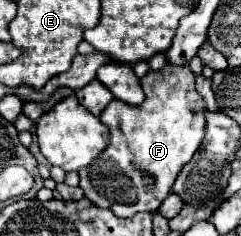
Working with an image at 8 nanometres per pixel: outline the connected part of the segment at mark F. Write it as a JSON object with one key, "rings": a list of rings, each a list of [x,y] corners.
{"rings":[[[167,64],[163,70],[149,70],[141,78],[141,86],[145,92],[145,102],[141,106],[111,100],[111,104],[103,110],[101,122],[109,128],[109,146],[89,164],[89,168],[79,170],[79,188],[85,192],[85,198],[99,208],[109,208],[119,218],[129,218],[139,212],[153,212],[161,206],[161,202],[169,196],[177,174],[181,172],[181,166],[185,166],[185,162],[189,162],[201,146],[205,130],[205,102],[195,90],[195,74],[189,66]]]}

